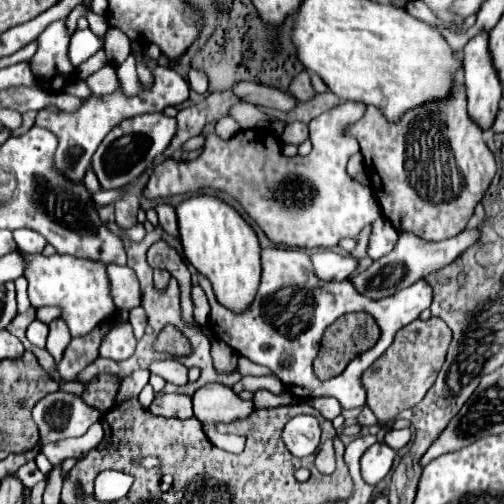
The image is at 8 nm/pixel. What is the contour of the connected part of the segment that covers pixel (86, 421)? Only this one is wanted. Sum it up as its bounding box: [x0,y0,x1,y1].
[33,392,101,444]

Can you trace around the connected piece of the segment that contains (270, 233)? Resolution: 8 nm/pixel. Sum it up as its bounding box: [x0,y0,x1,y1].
[143,102,381,248]

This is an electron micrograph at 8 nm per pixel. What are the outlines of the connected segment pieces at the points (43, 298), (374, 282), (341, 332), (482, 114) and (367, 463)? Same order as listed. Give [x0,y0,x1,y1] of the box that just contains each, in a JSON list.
[[25,254,117,338],[351,228,479,300],[315,312,381,374],[463,30,501,130],[361,442,397,484]]

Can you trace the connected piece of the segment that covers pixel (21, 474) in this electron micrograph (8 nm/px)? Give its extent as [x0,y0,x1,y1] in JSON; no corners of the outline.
[15,459,46,488]

